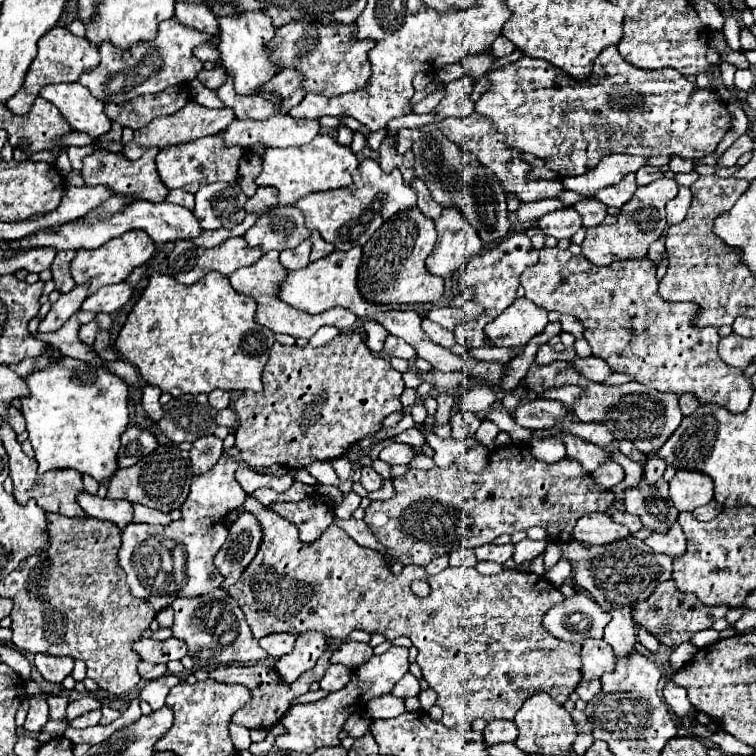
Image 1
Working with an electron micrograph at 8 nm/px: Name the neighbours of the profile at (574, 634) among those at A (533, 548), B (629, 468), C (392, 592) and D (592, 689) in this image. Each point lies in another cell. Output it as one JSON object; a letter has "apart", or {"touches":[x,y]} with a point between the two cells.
{"A":"apart","B":"apart","C":{"touches":[550,632]},"D":"apart"}

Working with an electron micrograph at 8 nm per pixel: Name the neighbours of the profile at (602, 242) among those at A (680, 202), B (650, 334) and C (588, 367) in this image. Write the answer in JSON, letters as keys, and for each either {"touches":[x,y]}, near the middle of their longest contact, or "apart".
{"A":{"touches":[666,204]},"B":{"touches":[613,261]},"C":"apart"}

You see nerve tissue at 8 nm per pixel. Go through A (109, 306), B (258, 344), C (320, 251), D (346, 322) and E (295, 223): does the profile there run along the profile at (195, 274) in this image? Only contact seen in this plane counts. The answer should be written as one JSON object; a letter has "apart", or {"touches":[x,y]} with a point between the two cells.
{"A":"apart","B":{"touches":[197,281]},"C":"apart","D":{"touches":[245,266]},"E":{"touches":[252,246]}}

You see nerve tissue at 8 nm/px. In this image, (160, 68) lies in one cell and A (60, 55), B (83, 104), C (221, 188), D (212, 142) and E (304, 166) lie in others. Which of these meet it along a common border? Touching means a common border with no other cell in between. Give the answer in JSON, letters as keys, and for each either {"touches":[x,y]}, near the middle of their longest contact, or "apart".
{"A":{"touches":[96,66]},"B":{"touches":[90,92]},"C":"apart","D":"apart","E":"apart"}

